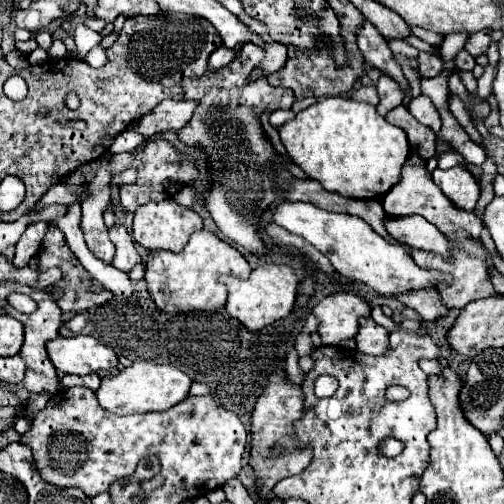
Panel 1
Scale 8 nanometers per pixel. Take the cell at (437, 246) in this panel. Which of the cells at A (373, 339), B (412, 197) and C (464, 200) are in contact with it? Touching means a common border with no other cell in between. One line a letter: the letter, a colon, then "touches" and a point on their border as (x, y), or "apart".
A: apart
B: touches (425, 219)
C: apart

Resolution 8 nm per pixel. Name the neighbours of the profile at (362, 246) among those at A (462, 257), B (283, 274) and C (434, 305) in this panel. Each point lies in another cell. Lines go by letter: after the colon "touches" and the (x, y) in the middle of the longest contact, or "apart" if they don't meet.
A: touches (432, 270)
B: apart
C: touches (415, 288)

